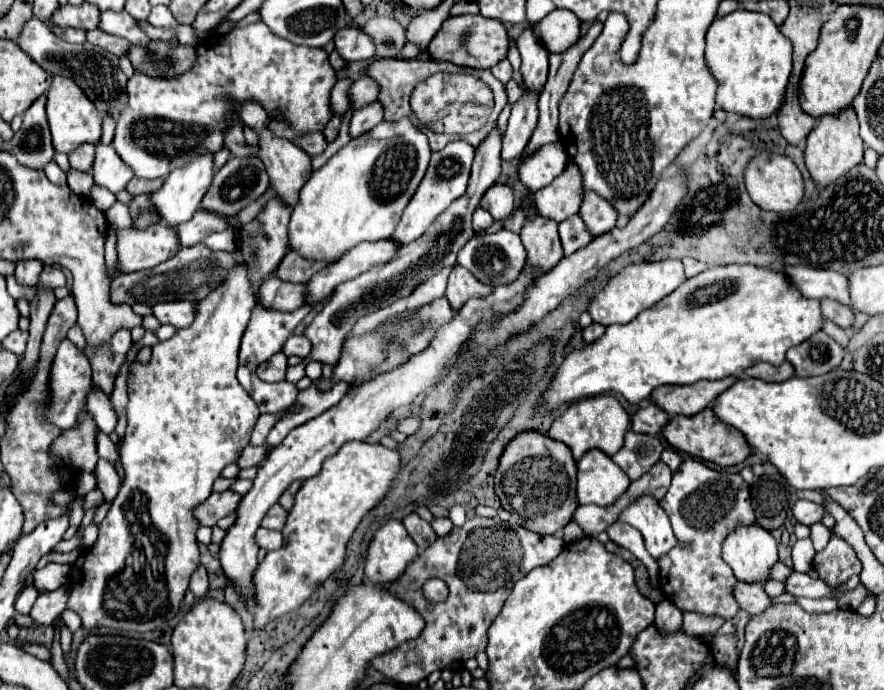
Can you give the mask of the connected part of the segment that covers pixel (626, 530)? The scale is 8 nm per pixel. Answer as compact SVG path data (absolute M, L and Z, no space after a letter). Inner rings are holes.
M622 521L610 525L610 527L606 529L606 533L610 535L610 539L612 539L616 545L620 545L620 547L628 549L630 553L634 553L634 555L648 567L652 587L660 587L660 585L658 585L658 565L652 561L652 557L650 557L648 551L644 549L642 533L640 533L640 531L634 531L634 527L630 527L628 523L622 523Z

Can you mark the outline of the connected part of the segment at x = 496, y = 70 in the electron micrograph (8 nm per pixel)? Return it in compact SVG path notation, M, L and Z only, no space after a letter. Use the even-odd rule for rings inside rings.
M502 59L500 63L496 63L490 71L492 71L492 75L494 75L498 81L502 81L504 85L506 85L508 79L512 77L512 65L510 65L508 59Z

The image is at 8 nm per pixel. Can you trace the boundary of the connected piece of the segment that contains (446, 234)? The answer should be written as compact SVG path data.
M496 125L476 149L466 195L454 199L454 203L450 203L450 207L446 207L446 211L442 211L442 215L438 215L438 219L426 229L422 239L416 239L414 243L400 247L392 261L388 261L384 265L376 265L370 271L362 273L360 277L336 287L334 297L328 301L328 305L324 305L324 309L306 327L306 337L312 341L312 353L308 359L316 359L322 363L330 363L330 365L338 363L344 335L354 327L354 323L360 317L364 317L372 311L378 311L380 307L390 305L398 297L412 293L412 289L418 283L436 275L440 269L456 263L458 251L474 235L474 229L472 229L474 209L480 205L480 199L490 189L490 185L494 185L496 179L500 177L500 163L502 163L500 147L502 147L502 137L500 137L500 127Z

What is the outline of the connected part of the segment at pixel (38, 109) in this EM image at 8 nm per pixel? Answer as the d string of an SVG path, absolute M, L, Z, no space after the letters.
M40 95L24 113L24 121L18 133L6 143L6 151L18 159L18 163L24 163L24 167L30 167L34 171L44 169L52 157L54 157L54 145L46 121L46 95Z

